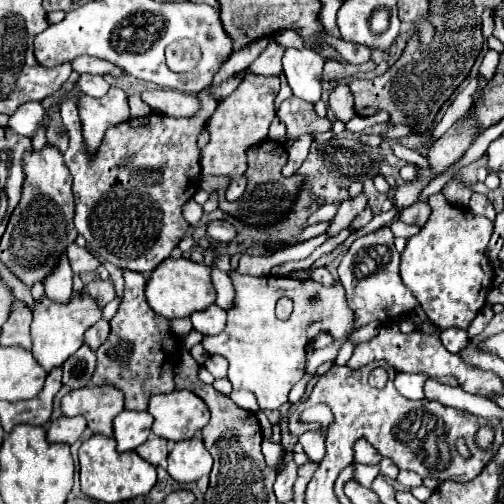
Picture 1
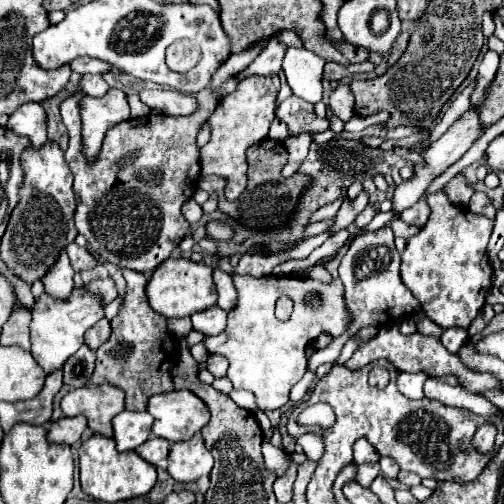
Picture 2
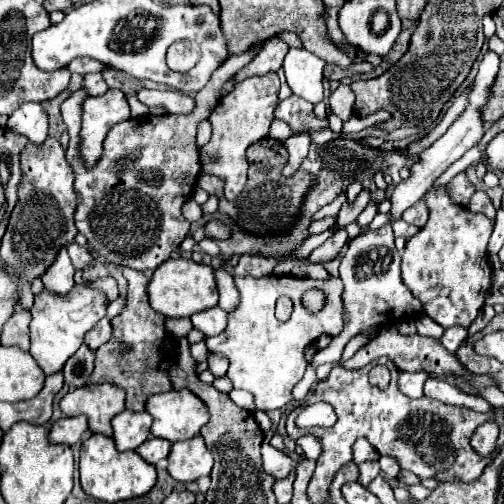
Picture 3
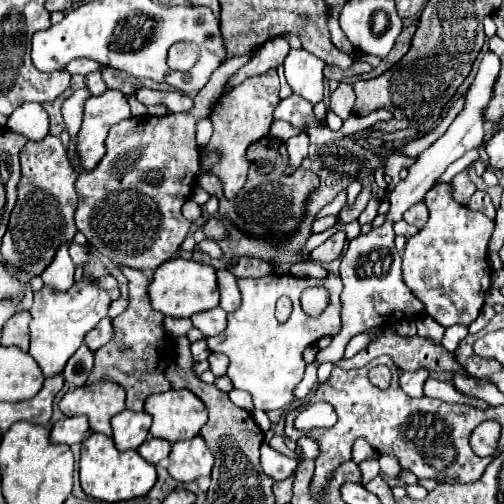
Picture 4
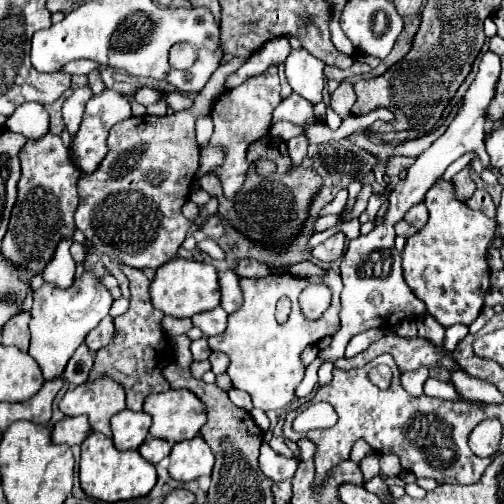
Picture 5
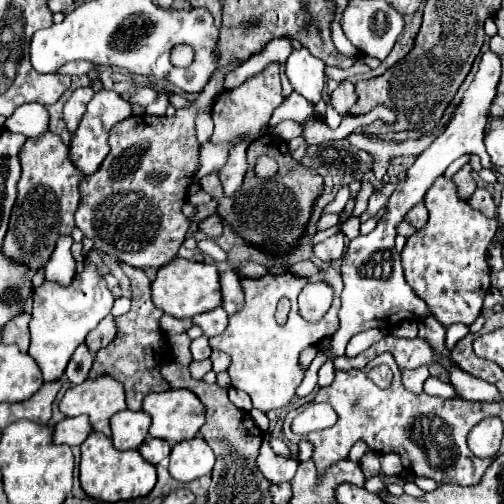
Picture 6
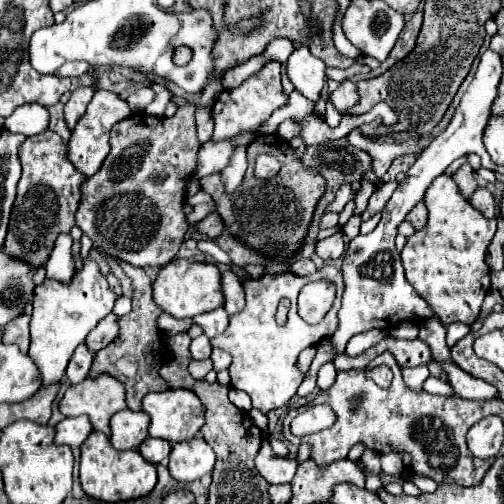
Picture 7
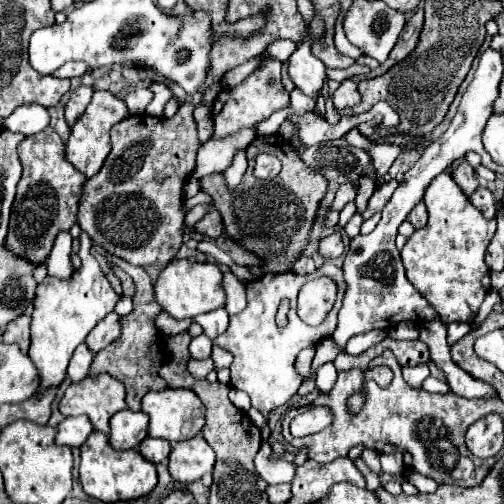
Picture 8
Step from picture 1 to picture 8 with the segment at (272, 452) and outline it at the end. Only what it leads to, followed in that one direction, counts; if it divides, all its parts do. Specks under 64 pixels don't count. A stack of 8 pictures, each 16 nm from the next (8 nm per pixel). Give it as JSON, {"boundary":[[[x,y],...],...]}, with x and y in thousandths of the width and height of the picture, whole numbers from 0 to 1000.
{"boundary":[[[520,885],[508,901],[508,933],[512,940],[532,956],[532,960],[552,960],[552,956],[575,956],[583,948],[587,937],[587,921],[583,917],[567,917],[567,913],[540,913],[540,889],[536,885]]]}

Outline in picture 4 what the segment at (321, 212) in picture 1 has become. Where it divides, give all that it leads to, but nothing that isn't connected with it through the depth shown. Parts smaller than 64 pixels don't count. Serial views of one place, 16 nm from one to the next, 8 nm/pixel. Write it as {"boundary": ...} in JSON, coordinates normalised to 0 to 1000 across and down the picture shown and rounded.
{"boundary":[[[679,377],[655,405],[647,405],[631,425],[627,425],[627,433],[643,433],[643,429],[667,429],[671,421],[675,421],[675,413],[687,405],[687,381]]]}

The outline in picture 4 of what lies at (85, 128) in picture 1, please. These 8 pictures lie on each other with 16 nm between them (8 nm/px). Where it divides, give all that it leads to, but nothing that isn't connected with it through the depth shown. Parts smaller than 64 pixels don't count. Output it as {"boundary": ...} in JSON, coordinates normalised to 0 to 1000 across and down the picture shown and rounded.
{"boundary":[[[210,179],[202,190],[179,190],[171,198],[151,290],[171,337],[183,337],[198,321],[214,258],[246,234],[258,234],[258,210],[238,179]]]}

